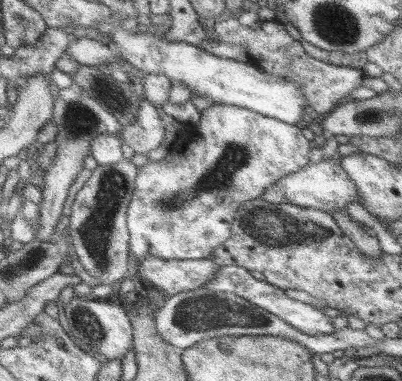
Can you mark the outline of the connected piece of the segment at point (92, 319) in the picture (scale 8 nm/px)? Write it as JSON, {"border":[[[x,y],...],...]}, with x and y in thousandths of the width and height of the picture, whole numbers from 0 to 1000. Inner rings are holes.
{"border":[[[184,777],[152,806],[142,837],[157,864],[182,887],[184,903],[209,924],[246,940],[254,953],[276,945],[301,945],[328,908],[328,848],[318,816],[296,795],[226,780]]]}

